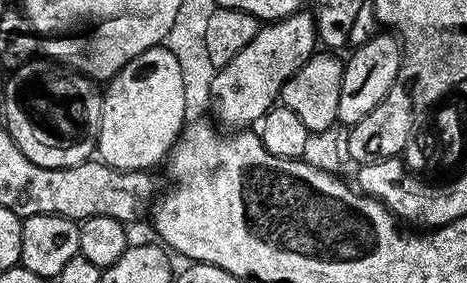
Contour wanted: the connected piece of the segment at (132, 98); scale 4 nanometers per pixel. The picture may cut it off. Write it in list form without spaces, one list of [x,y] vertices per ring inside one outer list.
[[[158,46],[143,50],[143,54],[139,54],[135,58],[131,58],[131,62],[127,62],[127,66],[123,66],[117,71],[117,75],[108,81],[107,87],[104,89],[101,98],[101,125],[99,126],[99,134],[97,135],[97,151],[101,163],[108,164],[110,168],[118,172],[139,172],[142,170],[152,169],[152,164],[157,164],[168,157],[170,150],[177,143],[182,128],[185,127],[184,120],[184,90],[183,90],[183,73],[180,69],[179,59],[175,58],[175,54],[166,46]]]

